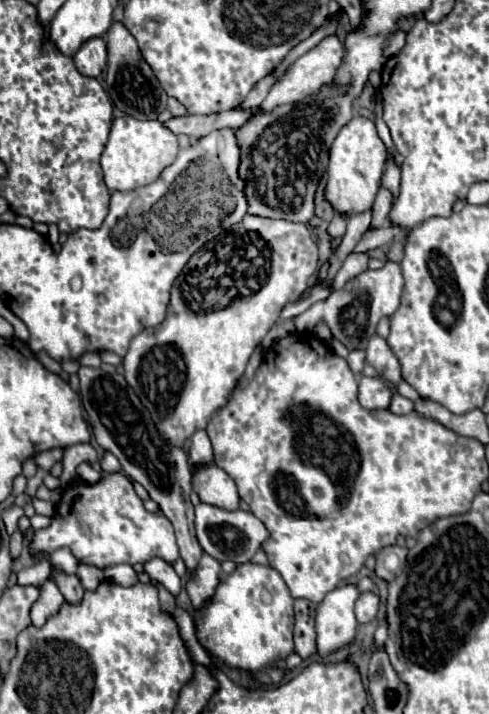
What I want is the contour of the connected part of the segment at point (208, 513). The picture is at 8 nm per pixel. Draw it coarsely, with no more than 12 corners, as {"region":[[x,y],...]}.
{"region":[[199,503],[201,549],[239,565],[255,555],[267,529],[249,511]]}

